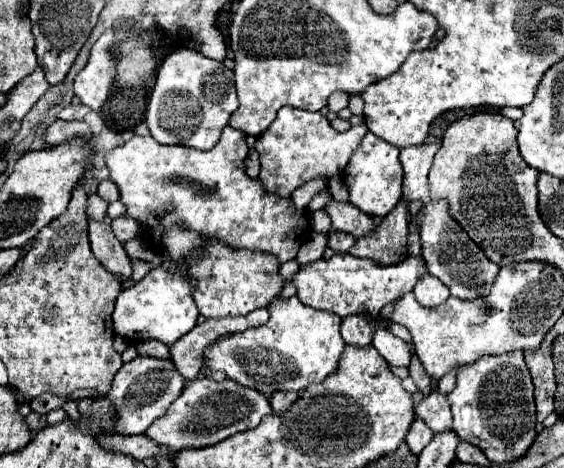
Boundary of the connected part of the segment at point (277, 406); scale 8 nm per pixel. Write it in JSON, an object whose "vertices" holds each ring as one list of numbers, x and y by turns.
{"vertices":[[277,390,277,392,273,392,273,394,269,396,269,404,271,404,271,408,273,408,275,412,281,414,287,406,291,406,291,402,295,402,297,396,299,396,299,394,293,392,293,390]]}

